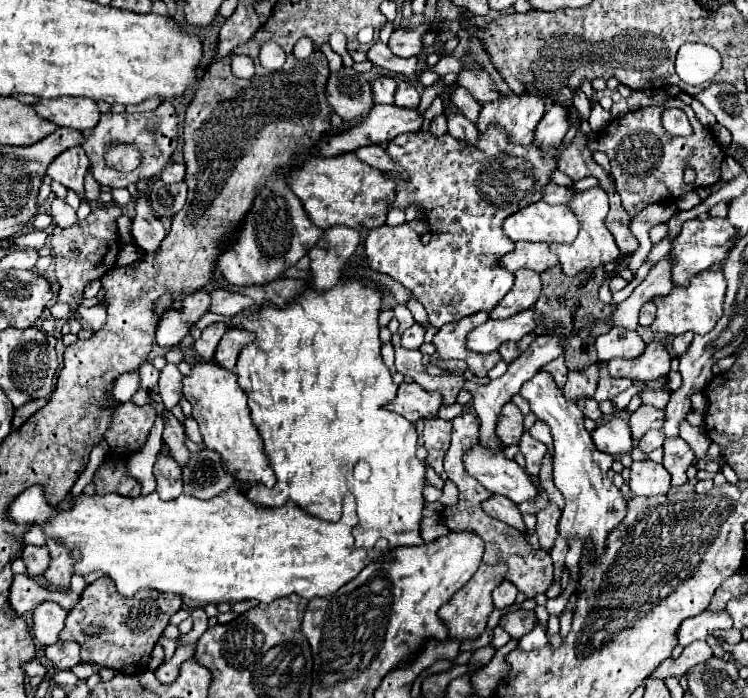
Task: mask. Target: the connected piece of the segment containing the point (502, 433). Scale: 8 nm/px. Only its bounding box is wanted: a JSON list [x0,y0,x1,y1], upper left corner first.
[496,402,524,446]

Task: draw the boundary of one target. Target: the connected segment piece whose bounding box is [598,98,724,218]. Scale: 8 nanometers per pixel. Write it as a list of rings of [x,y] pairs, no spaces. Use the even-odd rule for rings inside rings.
[[[670,98],[664,108],[650,106],[634,110],[622,118],[614,118],[598,138],[598,150],[610,158],[616,190],[622,196],[622,206],[630,214],[630,218],[640,214],[650,204],[672,202],[678,200],[684,192],[688,192],[692,186],[688,186],[682,178],[684,168],[696,170],[696,186],[712,186],[720,180],[720,164],[724,160],[724,150],[714,138],[714,134],[706,126],[702,126],[694,110],[678,98]],[[664,108],[686,110],[694,132],[688,138],[670,136],[660,122]]]

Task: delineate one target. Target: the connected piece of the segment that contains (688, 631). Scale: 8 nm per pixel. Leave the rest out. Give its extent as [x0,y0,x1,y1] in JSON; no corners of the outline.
[676,612,732,648]

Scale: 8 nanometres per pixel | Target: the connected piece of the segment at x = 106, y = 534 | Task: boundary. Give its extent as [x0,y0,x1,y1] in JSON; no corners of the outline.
[6,484,388,604]

